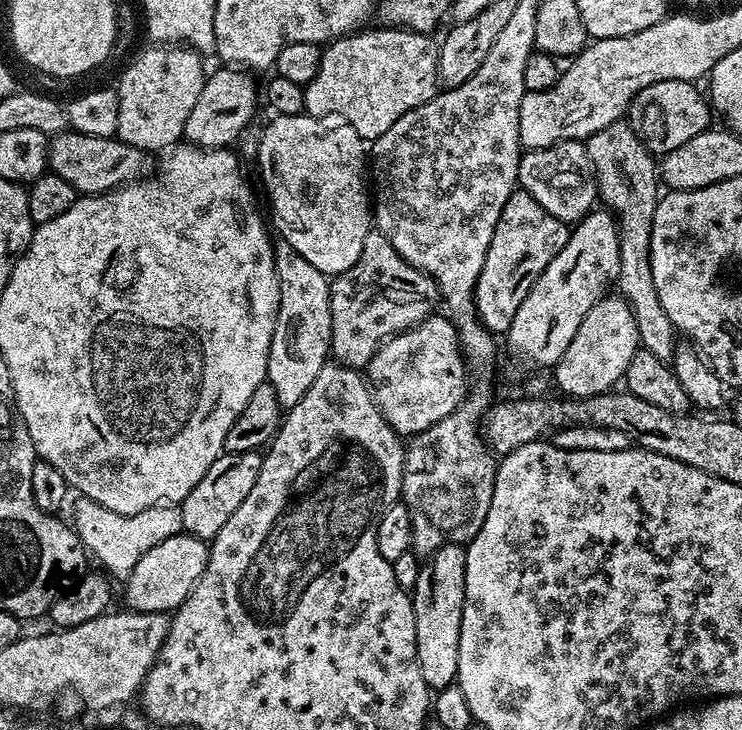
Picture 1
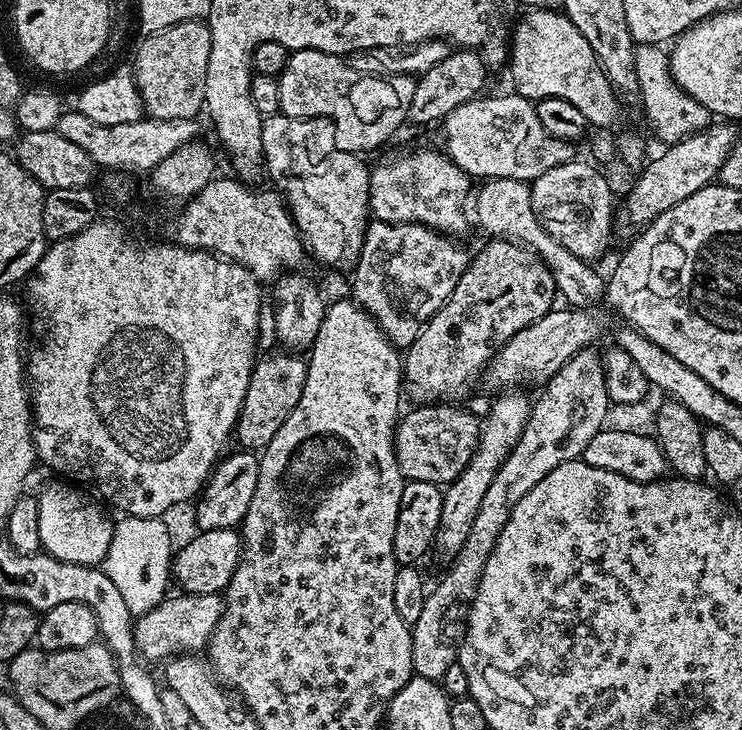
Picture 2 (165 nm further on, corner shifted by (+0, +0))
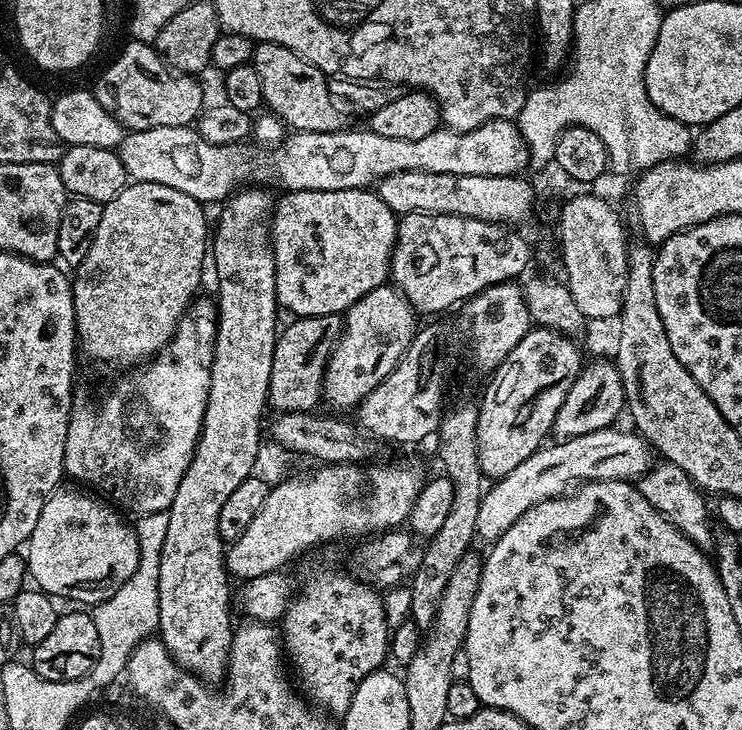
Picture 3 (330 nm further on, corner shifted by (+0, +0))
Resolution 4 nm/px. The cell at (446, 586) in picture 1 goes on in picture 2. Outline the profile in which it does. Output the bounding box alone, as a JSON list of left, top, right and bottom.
[435,390,530,558]

